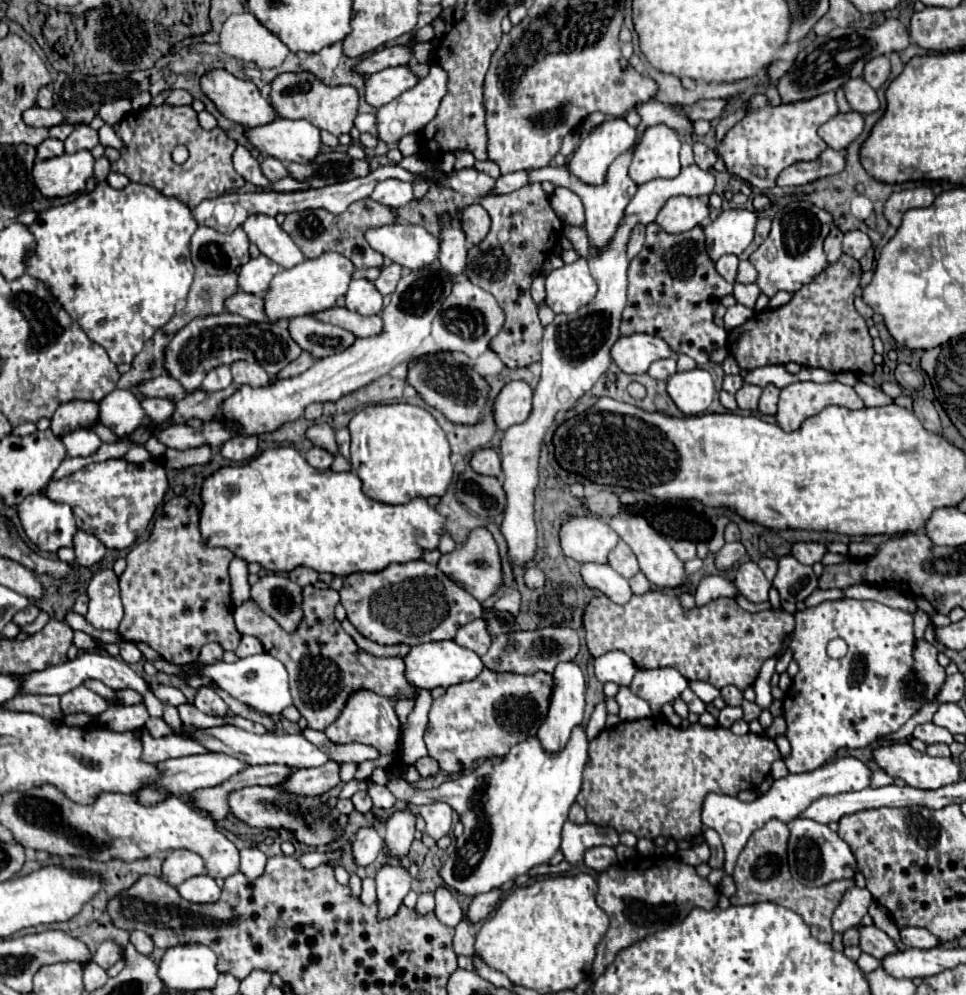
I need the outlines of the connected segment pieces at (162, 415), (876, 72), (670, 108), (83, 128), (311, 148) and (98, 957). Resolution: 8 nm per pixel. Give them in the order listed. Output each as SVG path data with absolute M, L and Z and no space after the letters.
M144 399L142 407L146 417L154 423L164 423L174 413L174 403L168 399Z
M884 55L868 61L864 67L864 79L874 89L880 89L886 83L888 75L890 75L890 61Z
M648 101L648 103L640 103L636 107L638 115L642 117L642 123L638 127L638 131L642 133L646 127L650 125L658 125L658 123L664 123L664 125L670 125L672 129L676 129L678 133L682 135L690 135L692 133L692 123L690 119L680 111L676 109L674 105L666 105L666 103L660 103L660 101Z
M80 125L76 127L70 137L64 141L66 153L76 153L80 149L92 149L98 145L98 131L94 131L90 125Z
M274 119L268 125L246 129L246 135L258 151L282 163L312 163L322 151L320 129L304 119Z
M108 939L108 941L104 941L104 943L98 947L98 951L94 953L92 961L98 963L100 967L108 969L108 967L112 967L116 961L122 959L122 951L124 951L124 949L122 949L118 943L114 943L112 939Z

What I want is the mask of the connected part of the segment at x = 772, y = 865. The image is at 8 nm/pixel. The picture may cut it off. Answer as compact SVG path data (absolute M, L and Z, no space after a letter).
M770 819L760 831L752 833L744 851L738 855L736 869L732 873L732 879L736 883L736 893L730 897L730 903L732 905L754 905L754 903L770 901L770 903L782 905L786 909L792 909L808 923L812 935L818 941L830 943L832 935L834 935L834 931L830 927L832 913L840 905L842 895L848 891L848 887L852 887L854 881L840 879L840 881L832 881L822 887L804 887L802 883L796 883L796 879L792 879L792 875L790 875L788 861L786 861L788 835L790 833L788 833L786 823L780 823L778 819Z

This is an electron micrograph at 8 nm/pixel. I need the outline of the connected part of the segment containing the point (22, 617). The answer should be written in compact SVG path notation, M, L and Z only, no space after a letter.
M30 603L24 611L18 611L16 615L14 615L14 623L18 623L20 627L24 627L24 625L28 625L28 623L32 623L36 617L38 617L38 613L40 613L40 609L34 605L34 603Z

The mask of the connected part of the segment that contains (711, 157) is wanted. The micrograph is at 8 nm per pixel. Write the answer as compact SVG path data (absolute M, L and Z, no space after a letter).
M694 143L694 159L696 159L696 165L700 167L700 169L704 169L704 171L710 171L712 167L714 167L714 163L716 163L716 153L710 149L710 147L706 147L704 143Z

